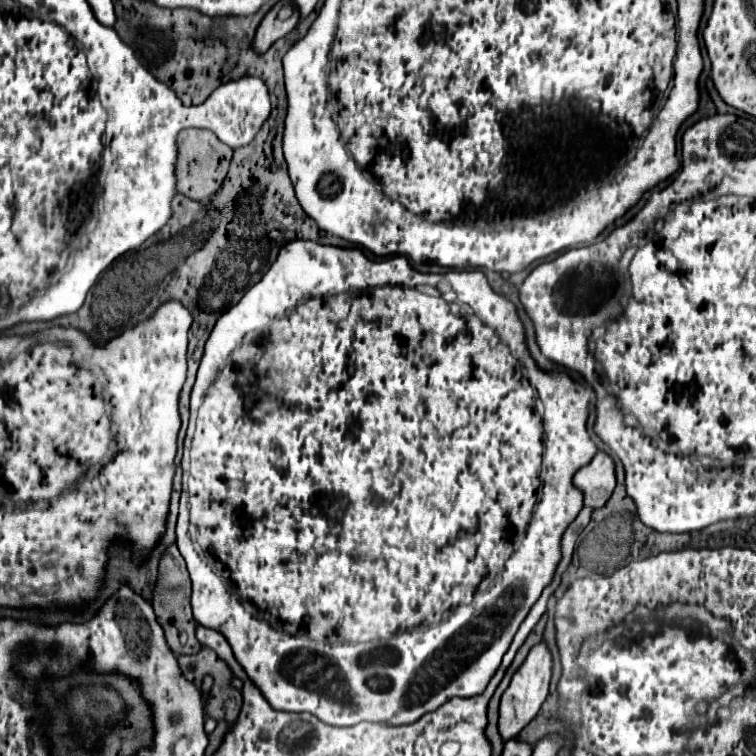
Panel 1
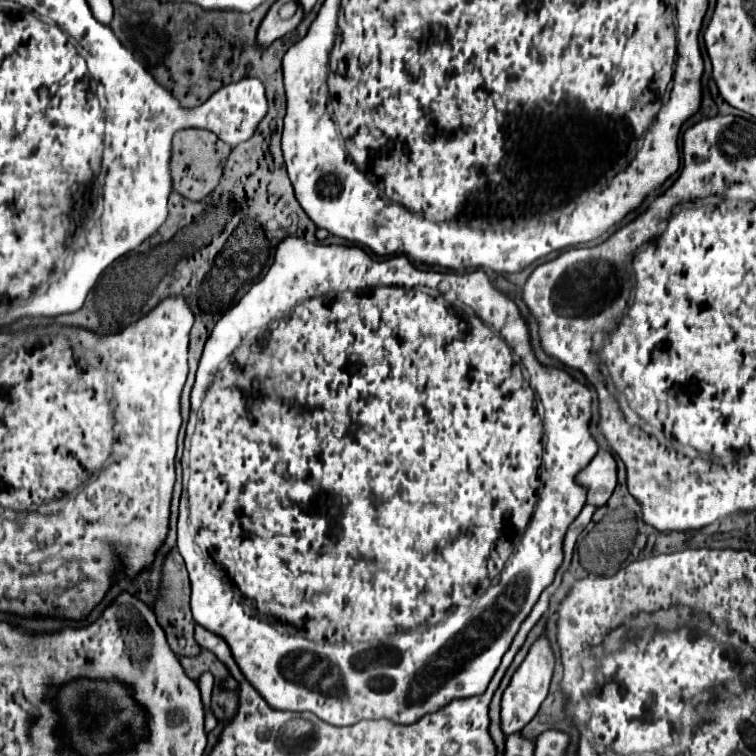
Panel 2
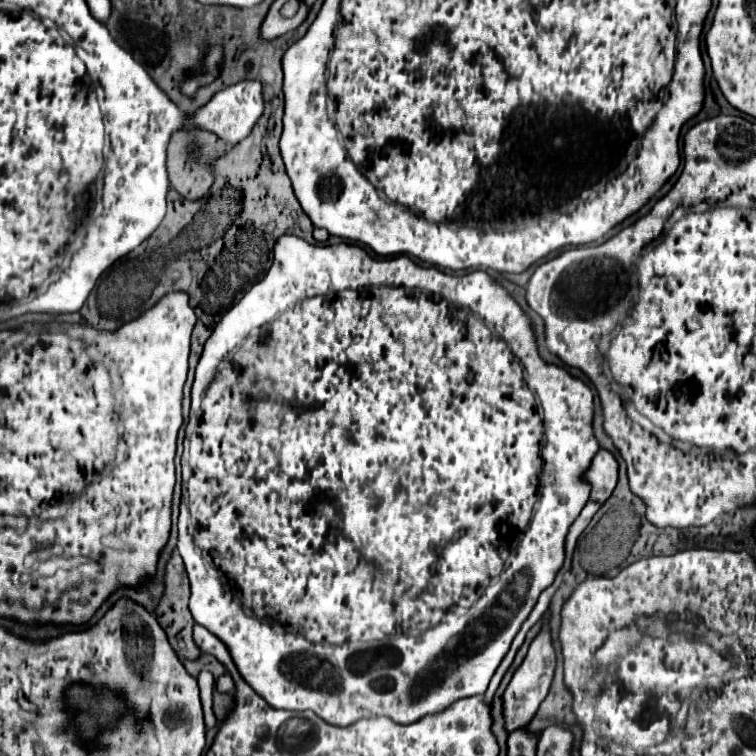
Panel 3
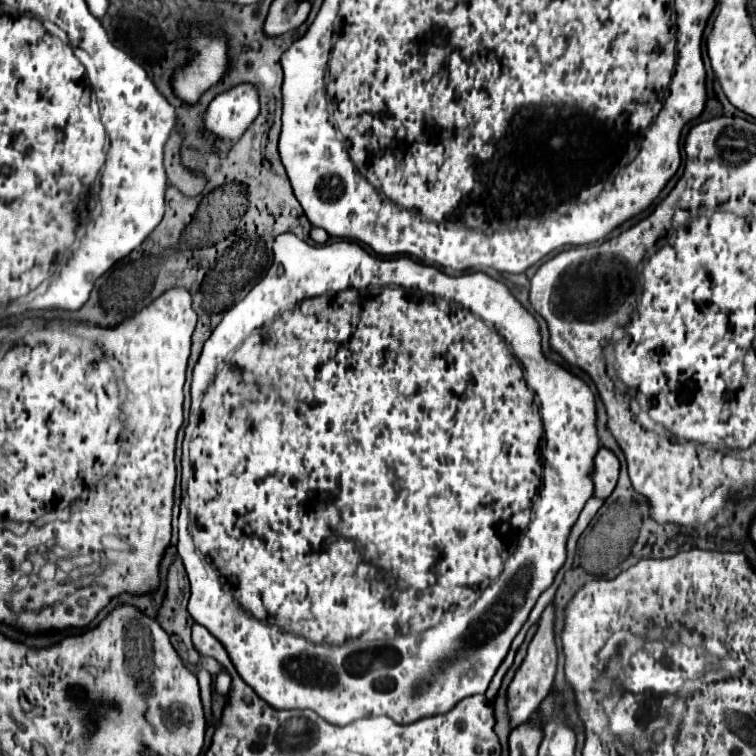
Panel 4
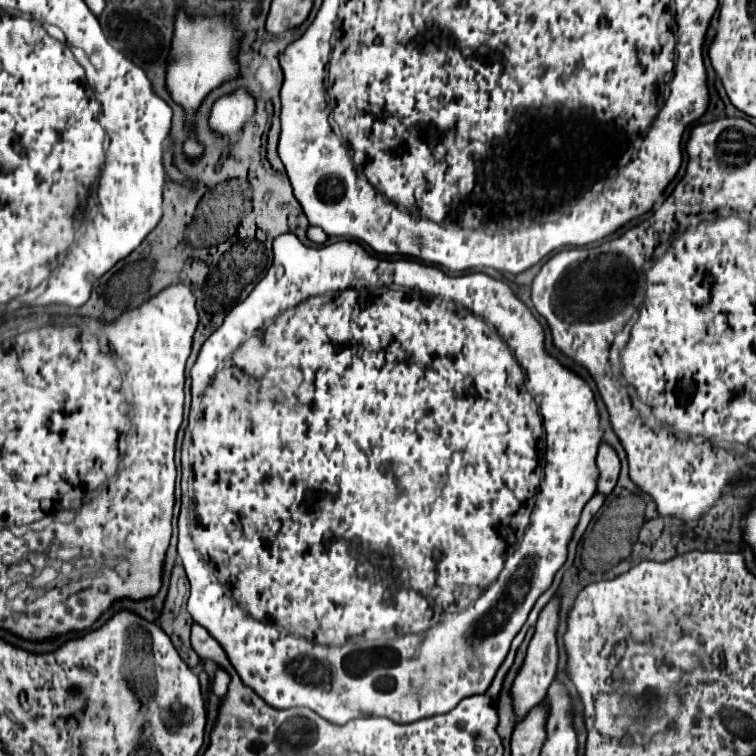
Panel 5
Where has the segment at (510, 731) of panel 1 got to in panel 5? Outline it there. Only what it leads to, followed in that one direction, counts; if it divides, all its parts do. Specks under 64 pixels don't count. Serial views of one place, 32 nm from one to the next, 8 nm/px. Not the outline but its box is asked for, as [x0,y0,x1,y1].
[512,596,560,720]

